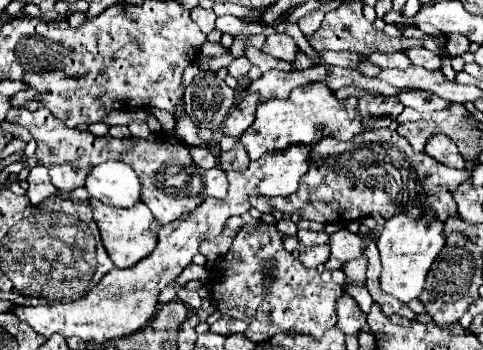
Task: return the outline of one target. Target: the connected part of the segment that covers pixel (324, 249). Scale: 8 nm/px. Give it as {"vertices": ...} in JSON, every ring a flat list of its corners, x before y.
{"vertices":[[298,246,298,260,306,266,306,268,316,268,320,264,324,264,330,256,330,246]]}

